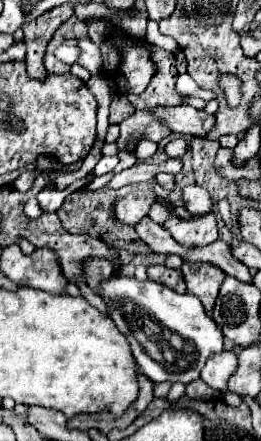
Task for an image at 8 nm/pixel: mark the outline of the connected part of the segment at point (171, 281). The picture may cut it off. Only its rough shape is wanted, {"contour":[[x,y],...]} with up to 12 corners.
{"contour":[[165,265],[147,267],[151,281],[167,285],[177,293],[187,293],[179,269]]}

